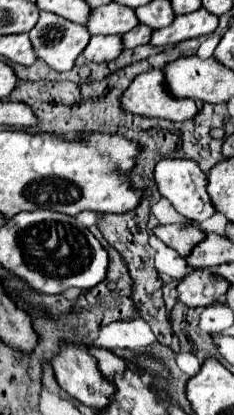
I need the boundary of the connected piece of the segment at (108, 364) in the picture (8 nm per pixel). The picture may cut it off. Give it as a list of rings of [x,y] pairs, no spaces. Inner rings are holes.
[[[89,349],[89,351],[91,351],[93,357],[99,361],[99,369],[101,369],[101,373],[103,373],[109,381],[113,379],[115,371],[127,369],[127,361],[121,359],[121,357],[117,357],[117,355],[113,355],[113,353],[109,353],[109,351],[103,351],[103,349]]]

